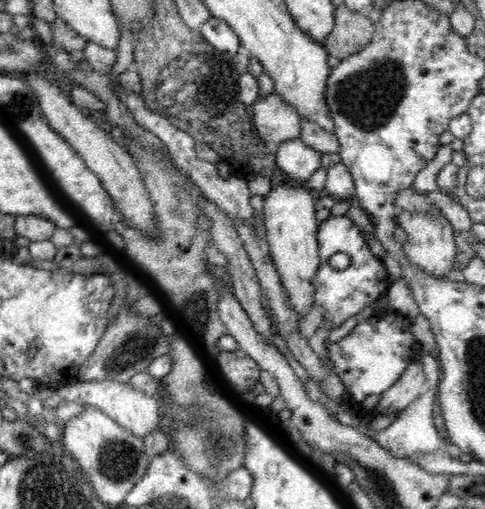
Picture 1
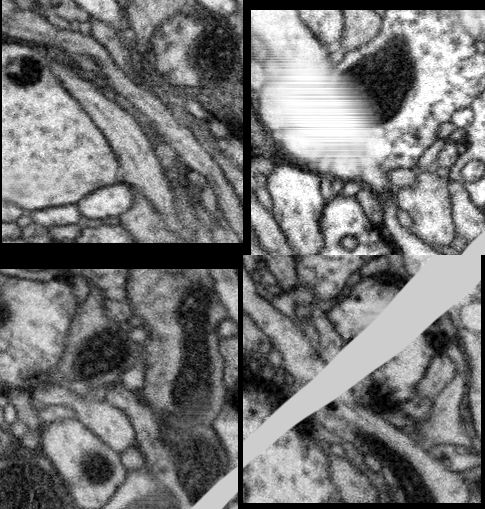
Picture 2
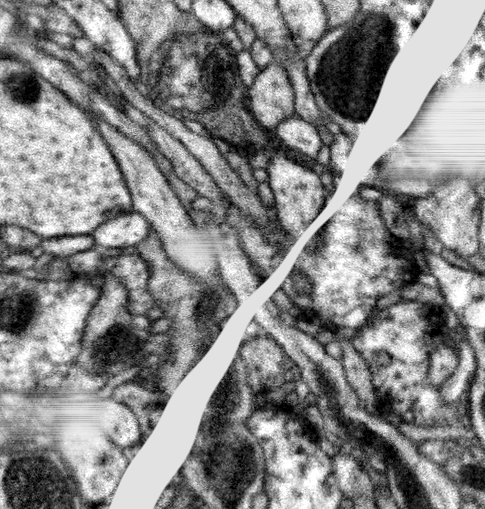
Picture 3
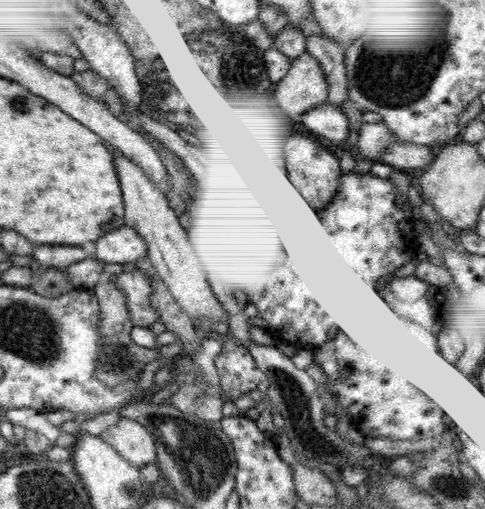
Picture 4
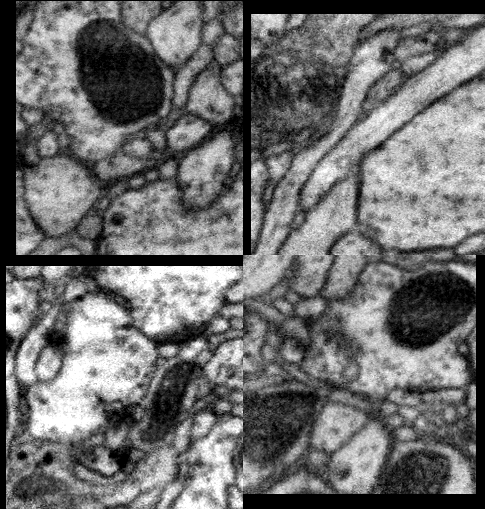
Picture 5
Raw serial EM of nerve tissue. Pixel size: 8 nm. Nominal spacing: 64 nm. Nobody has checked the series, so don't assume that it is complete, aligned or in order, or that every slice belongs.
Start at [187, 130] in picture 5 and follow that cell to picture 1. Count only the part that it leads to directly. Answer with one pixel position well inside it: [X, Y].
[297, 160]

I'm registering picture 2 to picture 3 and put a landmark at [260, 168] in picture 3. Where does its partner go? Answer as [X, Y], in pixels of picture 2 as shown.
[261, 166]

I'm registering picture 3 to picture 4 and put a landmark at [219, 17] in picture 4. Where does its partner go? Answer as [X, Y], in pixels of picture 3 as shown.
[197, 19]

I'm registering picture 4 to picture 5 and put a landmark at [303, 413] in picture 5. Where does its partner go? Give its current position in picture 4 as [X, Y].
[165, 435]

